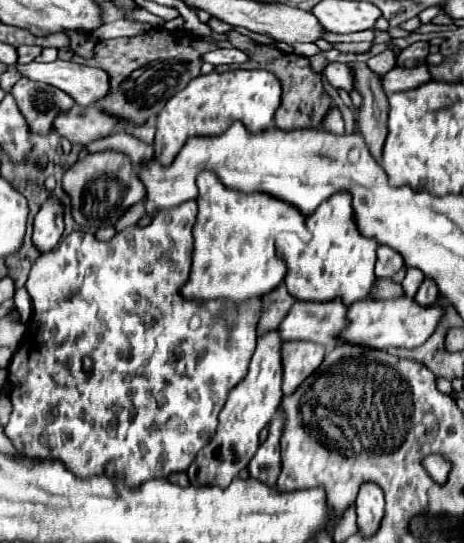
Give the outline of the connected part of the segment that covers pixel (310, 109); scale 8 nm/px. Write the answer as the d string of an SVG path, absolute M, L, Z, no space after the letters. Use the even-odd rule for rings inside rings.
M230 31L228 33L228 41L236 47L236 49L242 49L244 53L250 55L250 61L242 65L219 65L215 67L215 71L222 73L228 70L235 69L264 69L264 71L270 71L278 77L280 85L282 85L282 101L280 101L280 107L276 111L276 117L274 117L274 123L278 129L298 129L298 127L322 127L322 121L324 121L324 115L326 111L330 111L334 107L334 101L330 97L326 97L324 93L324 87L322 87L322 75L320 73L314 73L308 65L308 59L302 57L302 55L286 55L274 47L266 47L266 45L256 45L252 39L248 39L246 35L238 33L238 31Z

